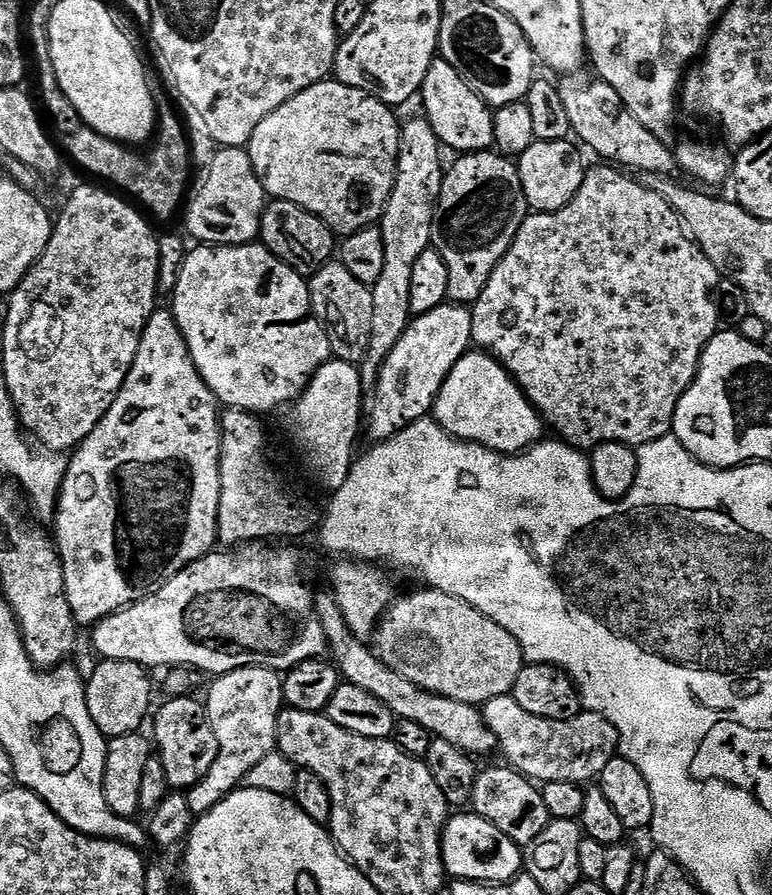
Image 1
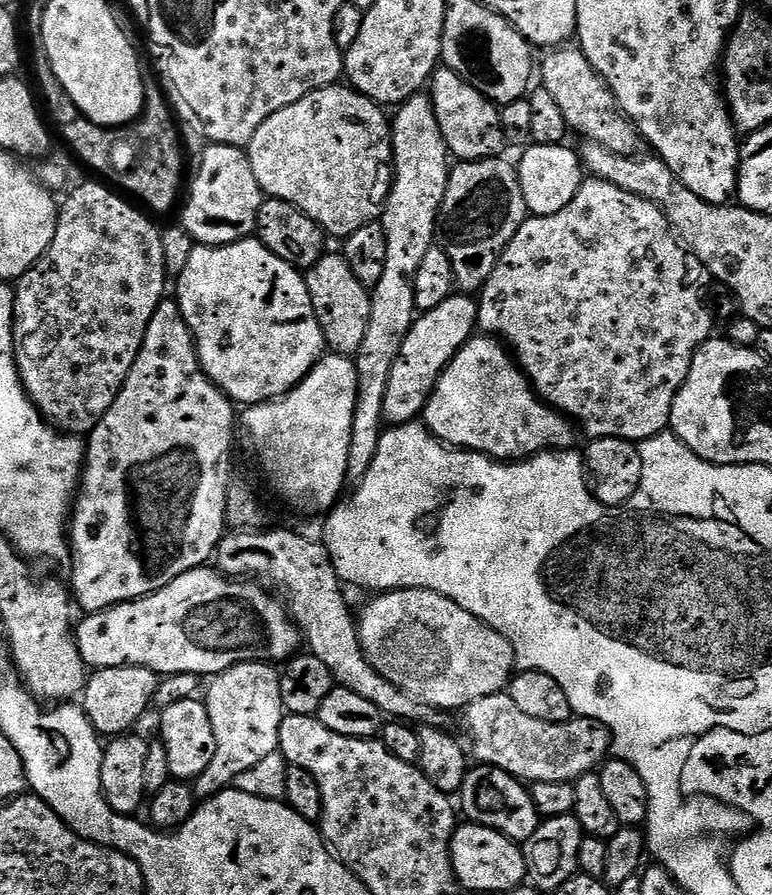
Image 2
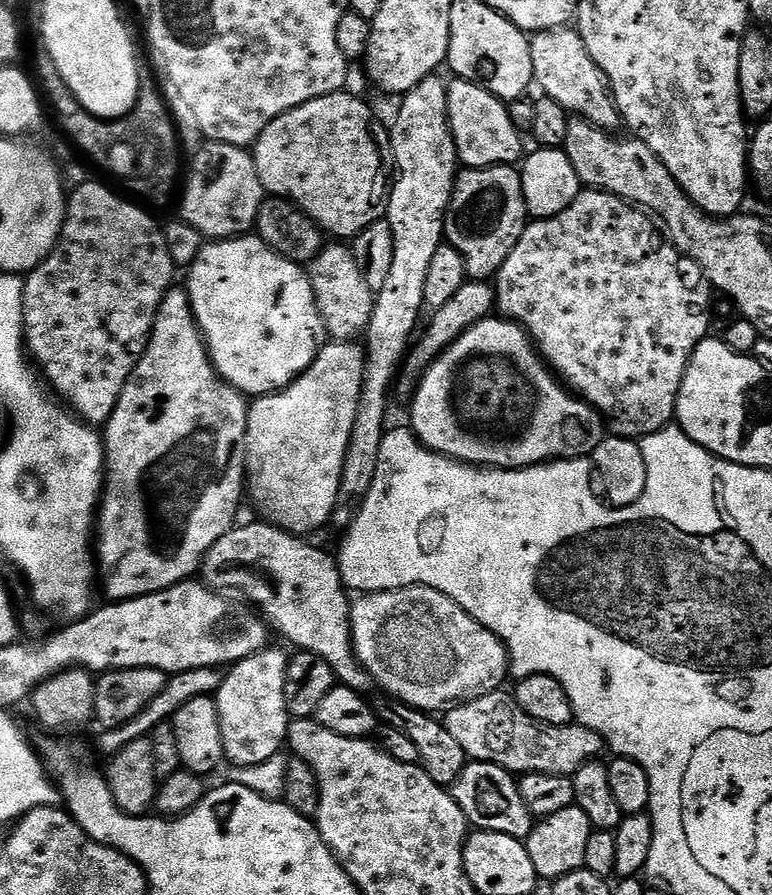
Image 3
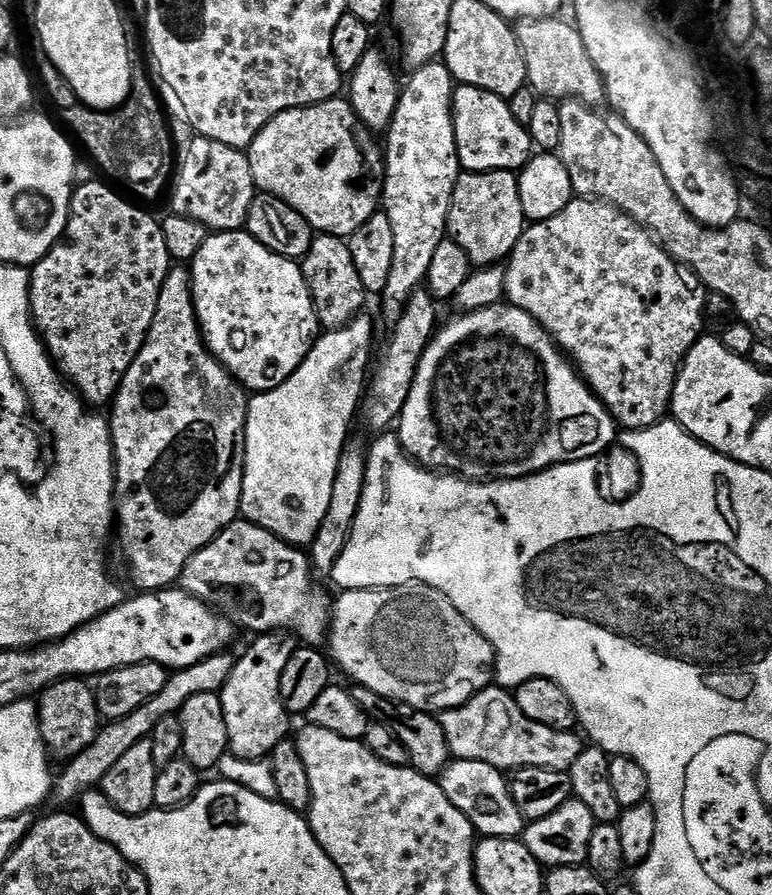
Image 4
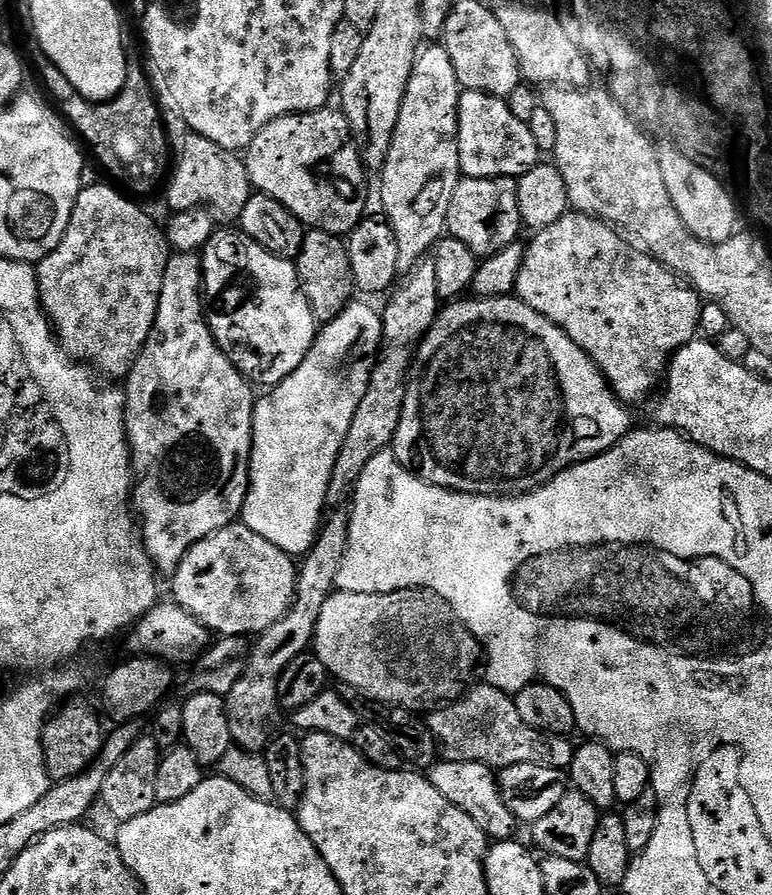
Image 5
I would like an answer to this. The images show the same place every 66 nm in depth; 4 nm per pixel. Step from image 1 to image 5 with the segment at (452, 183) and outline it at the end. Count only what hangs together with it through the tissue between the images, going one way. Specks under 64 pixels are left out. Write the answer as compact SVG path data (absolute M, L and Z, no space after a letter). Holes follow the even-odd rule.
M491 176L490 178L461 178L454 194L450 198L450 210L446 221L447 235L458 238L458 242L466 242L470 250L478 258L493 256L506 246L517 243L519 232L522 232L522 221L516 197L516 180L511 176Z

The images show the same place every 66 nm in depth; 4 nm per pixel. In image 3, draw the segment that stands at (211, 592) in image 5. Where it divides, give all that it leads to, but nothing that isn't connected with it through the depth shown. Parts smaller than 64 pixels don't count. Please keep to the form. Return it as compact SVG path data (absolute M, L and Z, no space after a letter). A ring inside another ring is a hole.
M267 522L255 523L234 526L222 538L218 538L218 542L214 542L212 549L204 556L202 583L214 592L251 606L275 631L277 628L290 643L297 644L295 647L299 651L318 654L318 658L322 658L330 670L334 670L337 681L343 687L352 688L361 694L367 693L367 688L373 687L374 681L361 666L352 648L349 593L340 577L337 561L333 557L331 560L322 549L307 544L304 541L307 539L299 535L275 528Z

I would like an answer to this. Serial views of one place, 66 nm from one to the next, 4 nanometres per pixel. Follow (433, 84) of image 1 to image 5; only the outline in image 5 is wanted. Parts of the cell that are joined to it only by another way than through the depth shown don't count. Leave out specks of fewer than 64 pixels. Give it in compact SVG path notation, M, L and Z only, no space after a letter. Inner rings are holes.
M485 92L460 93L458 106L458 158L465 177L490 178L511 176L519 178L541 163L542 153L527 120L514 118L507 99Z

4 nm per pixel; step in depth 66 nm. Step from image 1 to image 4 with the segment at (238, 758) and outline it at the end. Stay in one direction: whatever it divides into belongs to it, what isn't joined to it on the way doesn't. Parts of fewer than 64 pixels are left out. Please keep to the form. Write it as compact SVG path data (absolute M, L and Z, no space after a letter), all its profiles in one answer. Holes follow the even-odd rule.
M287 630L265 632L237 659L230 678L220 693L222 710L226 714L228 750L231 755L247 760L262 760L271 757L274 746L288 735L289 713L284 711L280 697L282 670L290 662L290 654L298 647L298 640Z

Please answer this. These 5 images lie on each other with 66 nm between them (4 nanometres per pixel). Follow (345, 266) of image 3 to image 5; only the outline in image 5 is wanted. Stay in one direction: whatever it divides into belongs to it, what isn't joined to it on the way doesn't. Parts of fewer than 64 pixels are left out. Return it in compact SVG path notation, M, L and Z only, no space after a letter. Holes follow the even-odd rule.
M314 228L304 233L302 250L294 261L298 282L314 318L321 325L329 324L353 299L354 285L350 270L347 243L341 237Z

